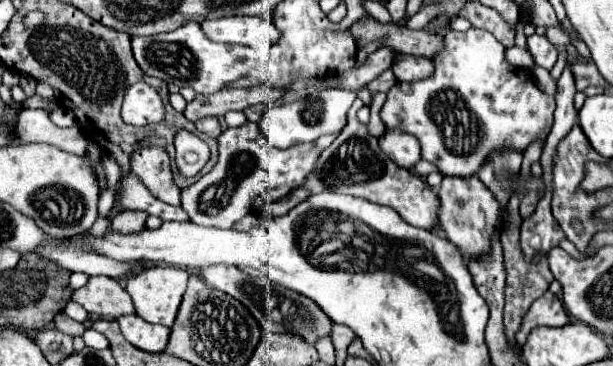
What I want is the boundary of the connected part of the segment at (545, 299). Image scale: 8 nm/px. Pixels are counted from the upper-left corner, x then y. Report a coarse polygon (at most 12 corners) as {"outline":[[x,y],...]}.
{"outline":[[551,291],[537,299],[517,333],[523,347],[531,329],[569,323],[569,315]]}

